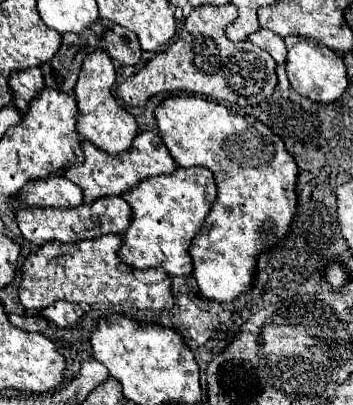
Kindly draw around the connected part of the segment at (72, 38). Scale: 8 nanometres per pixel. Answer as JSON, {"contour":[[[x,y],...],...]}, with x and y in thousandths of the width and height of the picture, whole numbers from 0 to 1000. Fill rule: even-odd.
{"contour":[[[283,44],[283,49],[272,49],[266,64],[255,64],[249,74],[238,74],[227,84],[176,84],[170,123],[136,153],[125,153],[113,163],[119,183],[125,183],[130,212],[153,217],[153,222],[170,222],[170,227],[187,227],[187,232],[204,237],[221,178],[227,178],[227,163],[232,163],[232,148],[238,148],[244,133],[255,133],[266,123],[300,123],[312,133],[312,143],[334,148],[340,158],[385,158],[397,148],[397,133],[402,133],[402,119],[391,109],[385,84],[374,84],[351,64],[334,64],[334,59],[312,54],[312,49]]]}

